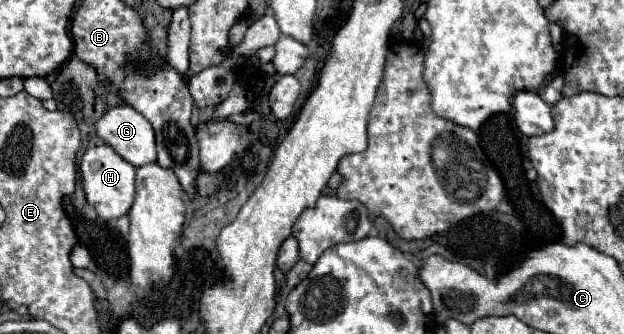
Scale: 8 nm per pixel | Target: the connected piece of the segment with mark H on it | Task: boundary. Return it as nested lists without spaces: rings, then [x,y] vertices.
[[[101,144],[89,148],[81,158],[81,176],[89,206],[93,206],[103,220],[117,220],[129,212],[135,198],[135,166],[125,162],[111,146]]]

